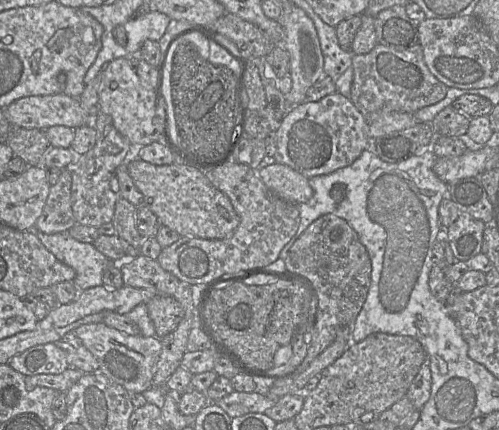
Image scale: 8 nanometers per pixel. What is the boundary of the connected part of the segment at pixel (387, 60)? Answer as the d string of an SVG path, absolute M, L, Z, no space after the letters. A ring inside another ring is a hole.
M377 44L366 54L354 54L352 68L350 99L366 120L372 113L415 113L441 101L448 89L428 69L420 44L402 51Z

